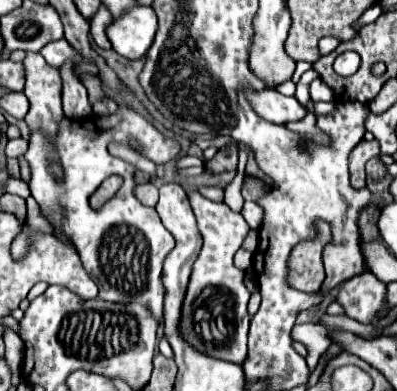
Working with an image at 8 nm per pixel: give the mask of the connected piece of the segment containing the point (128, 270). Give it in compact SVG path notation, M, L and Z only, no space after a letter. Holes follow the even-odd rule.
M119 105L113 115L91 117L87 121L71 121L63 117L53 137L39 129L31 133L29 141L25 159L31 165L31 195L39 203L43 217L75 243L83 267L99 287L99 299L113 303L141 303L151 311L157 323L163 325L165 289L161 283L161 263L175 247L175 239L163 227L157 211L135 197L137 167L113 157L107 147L109 143L123 143L141 157L161 165L173 161L179 155L181 145L159 133L149 119L127 105ZM131 141L135 141L135 145L131 145ZM55 163L61 165L63 177L53 175L51 167ZM111 175L121 175L123 185L101 211L93 211L89 207L89 197Z

